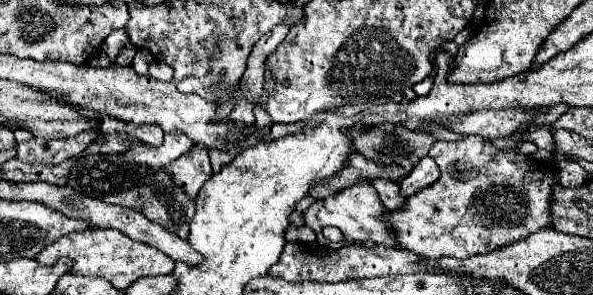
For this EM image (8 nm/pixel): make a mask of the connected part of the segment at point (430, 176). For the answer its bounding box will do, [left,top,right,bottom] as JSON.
[401,157,439,197]

